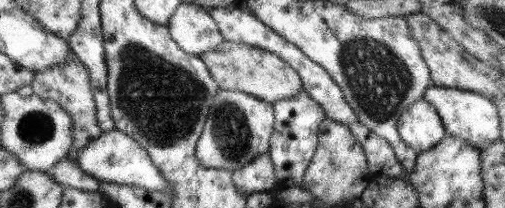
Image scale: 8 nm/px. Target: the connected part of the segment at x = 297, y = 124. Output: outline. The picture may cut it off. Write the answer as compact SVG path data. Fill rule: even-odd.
M304 90L292 98L274 103L273 109L275 110L274 134L270 139L268 154L274 164L277 186L279 188L302 187L304 173L306 173L318 148L319 126L326 118L324 109L317 102L314 102Z

